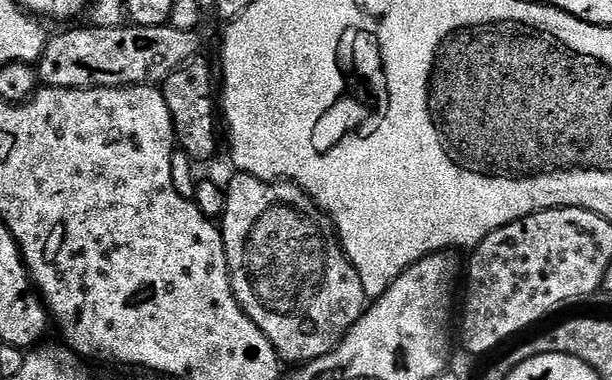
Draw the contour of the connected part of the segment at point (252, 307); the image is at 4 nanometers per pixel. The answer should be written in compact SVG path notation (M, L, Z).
M234 175L234 178L230 181L230 189L228 185L228 188L225 190L226 210L222 218L220 218L224 251L228 255L230 278L232 279L232 287L234 288L238 305L248 315L248 319L252 319L252 323L256 323L256 327L260 327L260 331L264 331L264 335L268 335L272 347L278 352L279 358L283 362L294 361L293 363L305 363L307 361L315 361L324 355L328 355L328 351L336 348L342 342L342 336L366 312L368 298L364 287L360 283L360 275L356 271L356 267L352 267L352 263L347 259L346 253L342 250L342 245L338 242L338 235L334 231L334 225L330 222L330 218L310 200L310 196L299 185L276 183L271 187L263 188L266 189L263 193L258 189L252 189L251 186L253 187L253 184L249 180Z

